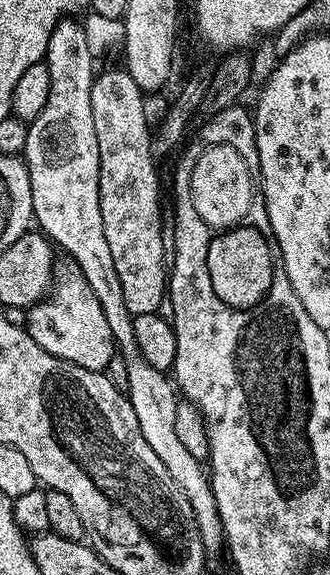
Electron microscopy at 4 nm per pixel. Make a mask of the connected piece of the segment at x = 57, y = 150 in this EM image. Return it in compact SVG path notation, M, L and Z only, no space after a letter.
M73 17L59 20L55 29L51 29L51 41L47 41L47 53L43 61L47 65L47 73L51 73L51 91L47 93L47 105L43 105L43 113L39 113L39 117L35 117L29 124L27 145L23 152L25 168L31 181L36 226L50 243L65 250L64 254L80 269L98 298L107 325L110 326L114 346L125 360L129 380L126 395L135 410L135 417L138 417L140 432L159 461L166 466L171 479L187 497L206 556L222 554L225 534L208 472L204 464L187 451L175 432L179 404L176 386L166 372L151 366L139 349L135 338L134 316L123 301L122 285L115 270L111 249L108 248L102 210L99 209L99 145L91 110L95 58L87 46L83 22Z

